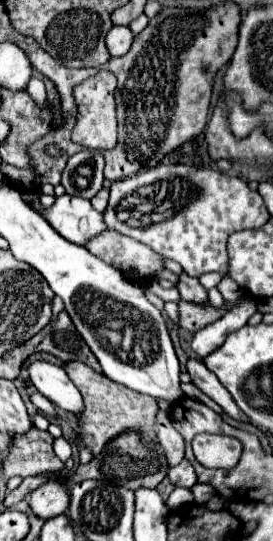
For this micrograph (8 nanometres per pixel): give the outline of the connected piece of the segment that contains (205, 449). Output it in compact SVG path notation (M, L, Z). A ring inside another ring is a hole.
M200 434L192 440L196 460L206 468L230 468L242 454L242 444L236 438Z

